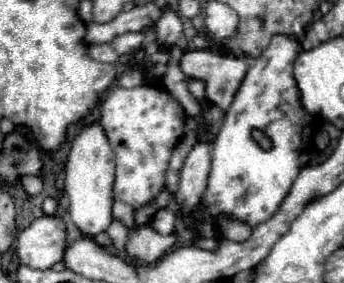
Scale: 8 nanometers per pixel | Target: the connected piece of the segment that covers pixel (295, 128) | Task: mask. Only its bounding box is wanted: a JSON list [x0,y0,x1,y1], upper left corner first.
[203,34,307,228]

